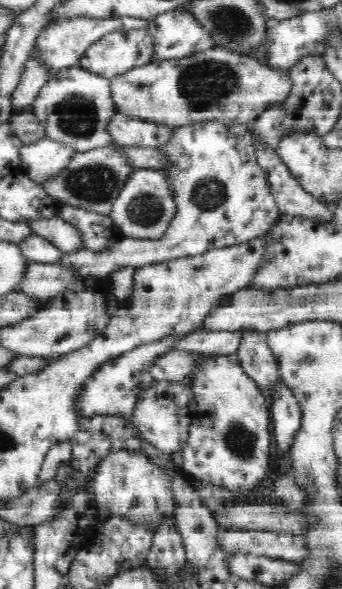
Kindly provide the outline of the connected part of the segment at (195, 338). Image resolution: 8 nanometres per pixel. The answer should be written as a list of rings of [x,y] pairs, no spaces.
[[[207,331],[189,335],[179,343],[178,349],[187,351],[198,351],[211,356],[225,356],[237,354],[239,347],[245,341],[245,332],[237,331]]]

